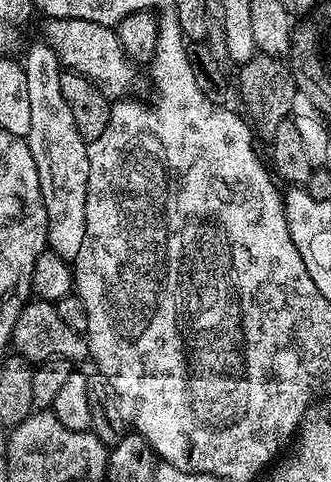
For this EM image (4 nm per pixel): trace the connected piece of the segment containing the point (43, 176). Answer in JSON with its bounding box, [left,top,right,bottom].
[20,39,88,263]

